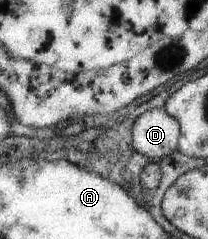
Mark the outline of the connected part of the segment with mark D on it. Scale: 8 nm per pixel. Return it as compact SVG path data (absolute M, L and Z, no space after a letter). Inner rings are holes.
M162 108L145 110L139 114L131 128L133 150L157 162L160 158L177 150L179 125Z

